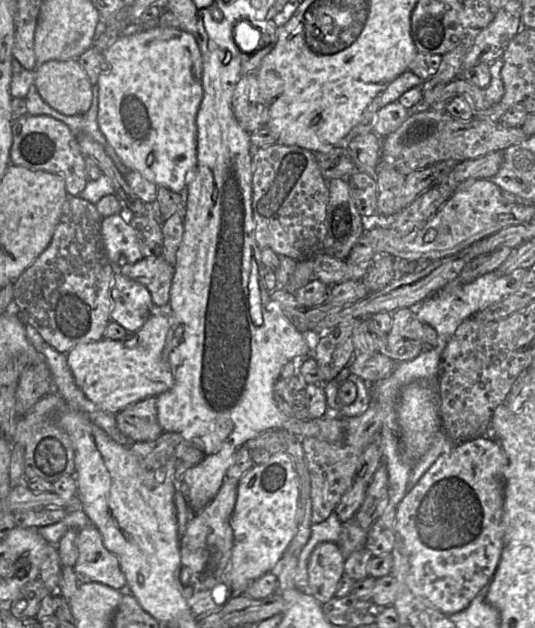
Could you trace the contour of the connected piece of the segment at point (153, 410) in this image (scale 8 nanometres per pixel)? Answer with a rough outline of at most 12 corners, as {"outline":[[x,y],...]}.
{"outline":[[157,398],[115,414],[119,431],[133,442],[162,433]]}

